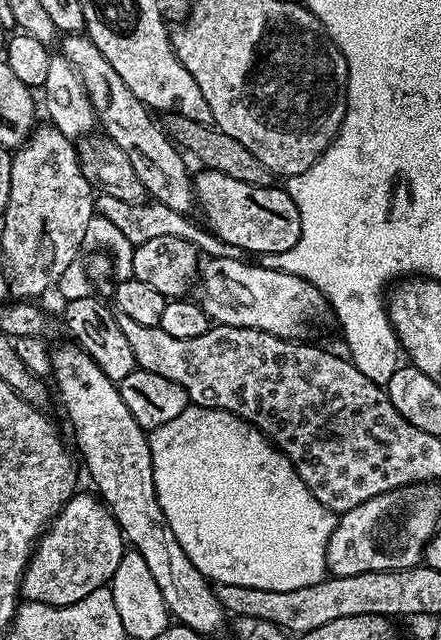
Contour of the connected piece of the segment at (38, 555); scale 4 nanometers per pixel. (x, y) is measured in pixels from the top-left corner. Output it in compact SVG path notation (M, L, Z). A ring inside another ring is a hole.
M77 492L40 535L24 576L20 594L29 602L69 606L95 590L103 590L124 558L126 543L120 525L95 493Z

